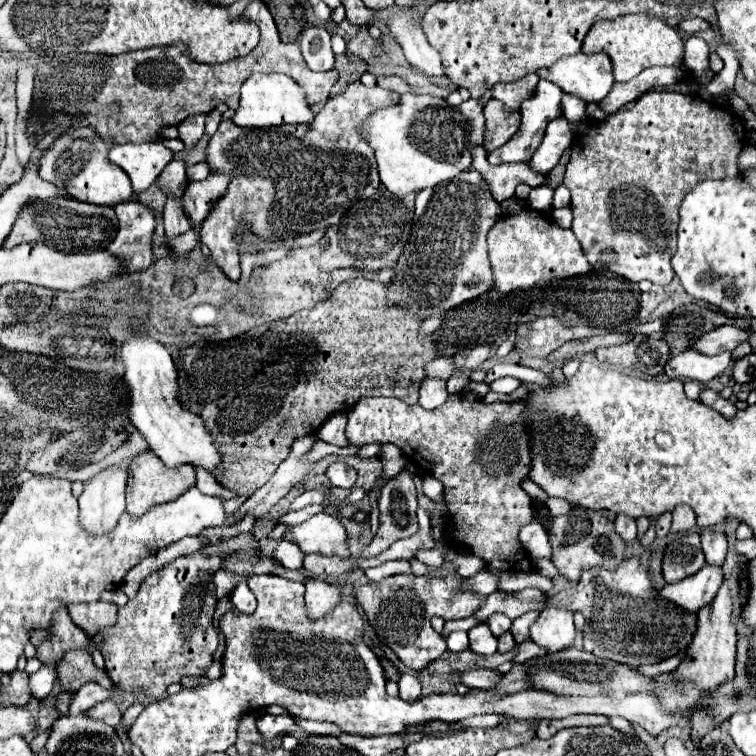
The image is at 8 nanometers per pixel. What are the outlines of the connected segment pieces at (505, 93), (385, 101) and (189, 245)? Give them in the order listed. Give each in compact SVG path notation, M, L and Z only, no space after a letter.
M532 73L514 83L498 83L490 91L486 91L480 99L481 103L485 105L490 99L498 99L508 107L508 111L518 113L524 99L528 99L528 95L534 93L538 81L540 81L540 77L536 73Z
M360 81L348 83L346 91L328 99L326 105L318 111L312 123L308 125L280 125L268 129L244 129L232 121L222 121L218 131L208 143L206 163L210 171L232 175L226 195L214 205L212 213L204 219L200 241L210 249L214 263L230 279L238 281L238 225L244 221L248 227L258 233L260 239L288 239L300 233L310 233L316 229L330 227L338 223L344 213L360 199L368 199L380 185L374 151L366 141L362 141L360 125L362 121L380 107L388 107L398 101L394 91L382 87L366 87Z
M188 231L184 235L178 235L176 239L166 239L164 245L170 247L170 249L176 249L178 253L186 253L186 251L190 251L190 249L194 249L198 245L198 239L196 239L194 231Z

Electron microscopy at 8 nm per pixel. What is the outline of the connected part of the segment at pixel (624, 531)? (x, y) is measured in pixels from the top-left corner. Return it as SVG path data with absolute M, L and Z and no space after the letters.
M626 515L616 517L616 531L624 541L634 541L636 539L636 521Z

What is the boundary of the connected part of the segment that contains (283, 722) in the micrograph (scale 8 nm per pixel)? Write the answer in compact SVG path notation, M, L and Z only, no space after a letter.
M262 715L258 717L258 731L266 737L266 739L272 739L276 737L278 733L290 733L290 735L300 735L300 739L304 741L306 737L310 737L310 733L302 733L296 723L290 719L290 717L276 717L276 715Z

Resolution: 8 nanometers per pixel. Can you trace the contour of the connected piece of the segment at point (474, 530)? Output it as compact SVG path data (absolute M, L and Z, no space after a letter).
M468 393L450 395L440 407L432 411L424 411L418 403L408 405L396 397L368 397L360 399L356 407L348 411L346 439L350 445L366 445L366 443L392 443L396 445L404 457L414 463L420 471L434 475L444 485L444 499L450 505L452 519L448 523L446 541L448 543L464 543L472 549L474 555L482 557L488 567L496 567L500 571L532 571L532 563L528 553L518 541L518 529L532 521L532 501L528 493L520 487L520 481L528 477L530 467L530 439L526 429L522 427L520 411L524 403L484 403L478 397L470 397Z

